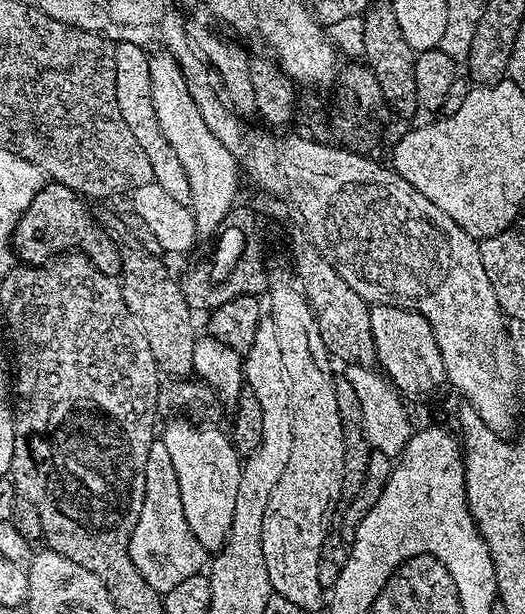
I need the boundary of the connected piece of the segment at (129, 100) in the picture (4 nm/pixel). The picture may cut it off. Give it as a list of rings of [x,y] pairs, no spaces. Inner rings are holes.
[[[119,41],[115,43],[115,60],[117,61],[117,109],[121,109],[121,121],[129,128],[129,133],[141,145],[149,165],[153,169],[153,177],[165,193],[169,193],[176,201],[190,204],[189,177],[185,177],[185,169],[181,161],[177,161],[177,153],[173,153],[173,145],[165,141],[165,133],[157,125],[157,113],[153,109],[151,96],[151,67],[148,52],[143,52],[135,43]]]

